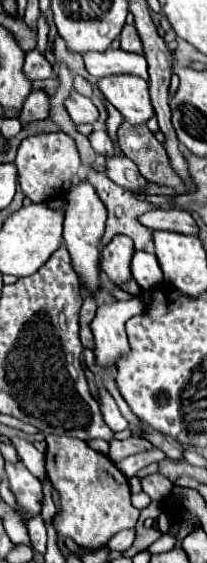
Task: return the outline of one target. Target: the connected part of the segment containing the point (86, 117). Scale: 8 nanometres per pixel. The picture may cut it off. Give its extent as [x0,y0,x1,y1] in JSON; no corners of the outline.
[65,93,99,125]

